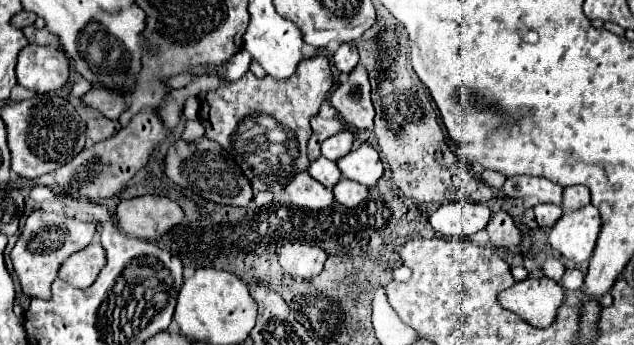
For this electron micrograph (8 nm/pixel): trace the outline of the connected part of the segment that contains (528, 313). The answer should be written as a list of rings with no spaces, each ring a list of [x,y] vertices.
[[[525,279],[497,297],[499,305],[533,327],[545,329],[553,323],[563,303],[563,287],[553,279]]]

